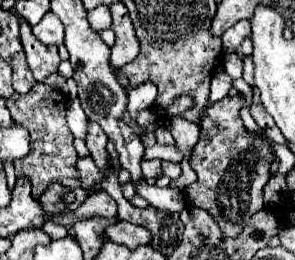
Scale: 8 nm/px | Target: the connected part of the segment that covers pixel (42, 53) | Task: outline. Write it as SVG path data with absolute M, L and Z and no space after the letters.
M19 19L19 25L21 25L21 41L23 41L29 69L33 73L35 81L43 81L45 77L53 75L61 63L61 59L57 55L57 47L55 45L43 45L33 35L31 25L25 19Z

